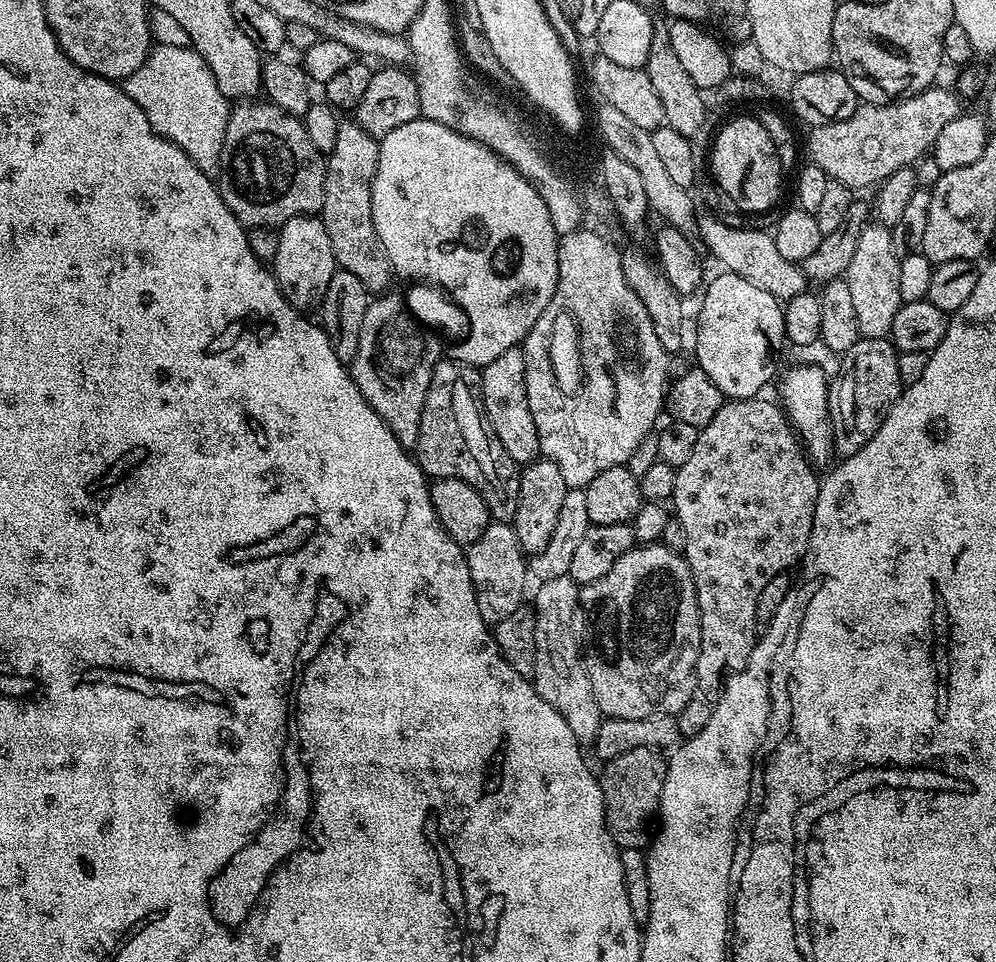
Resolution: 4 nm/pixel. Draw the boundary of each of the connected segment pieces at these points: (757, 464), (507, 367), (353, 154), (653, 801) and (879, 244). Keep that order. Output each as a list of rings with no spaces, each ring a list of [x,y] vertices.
[[[753,398],[750,400],[728,400],[710,418],[705,428],[700,429],[698,442],[690,454],[687,462],[676,469],[674,478],[674,490],[672,491],[671,507],[674,509],[674,519],[682,522],[682,530],[686,530],[686,546],[683,557],[687,560],[698,598],[698,610],[700,611],[700,649],[698,650],[698,662],[696,663],[696,690],[703,699],[715,702],[720,699],[720,693],[724,691],[725,683],[733,672],[741,672],[750,662],[750,654],[754,650],[758,639],[758,625],[756,611],[758,610],[758,594],[766,587],[766,582],[774,578],[779,572],[788,572],[792,567],[799,565],[804,559],[810,542],[810,530],[814,522],[814,506],[818,502],[821,481],[816,480],[813,465],[810,463],[801,441],[798,439],[793,427],[788,423],[784,409],[779,403],[764,400],[765,398]]]
[[[523,347],[506,350],[506,354],[498,354],[494,362],[483,365],[480,395],[492,435],[498,438],[498,442],[502,442],[506,454],[510,454],[517,466],[531,464],[540,456],[540,443],[538,430],[534,430],[534,418],[530,418],[526,398],[526,362]]]
[[[340,122],[334,148],[326,160],[326,198],[318,213],[330,234],[337,269],[354,274],[369,294],[384,294],[394,281],[392,263],[374,230],[372,183],[380,157],[377,137],[366,134],[355,122]]]
[[[654,748],[626,750],[626,754],[618,754],[618,758],[607,761],[603,765],[604,773],[599,773],[598,784],[604,794],[605,823],[621,849],[649,847],[648,823],[651,820],[653,823],[659,813],[664,775],[668,769],[668,760],[660,756],[663,755]]]
[[[879,222],[869,223],[858,238],[854,258],[846,273],[850,295],[854,298],[854,311],[858,317],[861,337],[887,337],[891,333],[894,314],[898,314],[902,303],[898,294],[899,265],[900,256],[894,250],[891,231]]]

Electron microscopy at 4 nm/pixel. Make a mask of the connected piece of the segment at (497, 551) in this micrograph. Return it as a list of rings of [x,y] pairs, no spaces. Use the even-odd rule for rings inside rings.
[[[493,522],[474,543],[467,545],[466,555],[470,566],[470,578],[478,598],[478,610],[482,618],[495,626],[525,603],[524,576],[526,580],[526,553],[518,542],[515,527],[508,522]]]

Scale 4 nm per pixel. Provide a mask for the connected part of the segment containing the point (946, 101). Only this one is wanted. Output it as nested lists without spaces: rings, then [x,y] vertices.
[[[940,87],[927,88],[893,104],[861,103],[850,118],[813,127],[808,136],[811,163],[822,166],[829,180],[842,182],[853,190],[871,189],[894,170],[915,165],[942,134],[942,126],[962,112],[961,97],[951,87]]]

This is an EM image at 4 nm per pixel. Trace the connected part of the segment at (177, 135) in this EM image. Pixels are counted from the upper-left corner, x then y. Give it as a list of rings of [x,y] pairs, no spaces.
[[[166,45],[153,47],[148,61],[138,70],[134,70],[134,74],[130,74],[128,79],[123,81],[122,87],[125,94],[134,98],[138,106],[142,106],[150,126],[158,135],[178,145],[203,172],[212,174],[220,168],[230,101],[222,94],[222,90],[218,90],[218,82],[214,82],[214,74],[210,74],[210,66],[206,66],[206,62],[198,55],[195,48]]]

